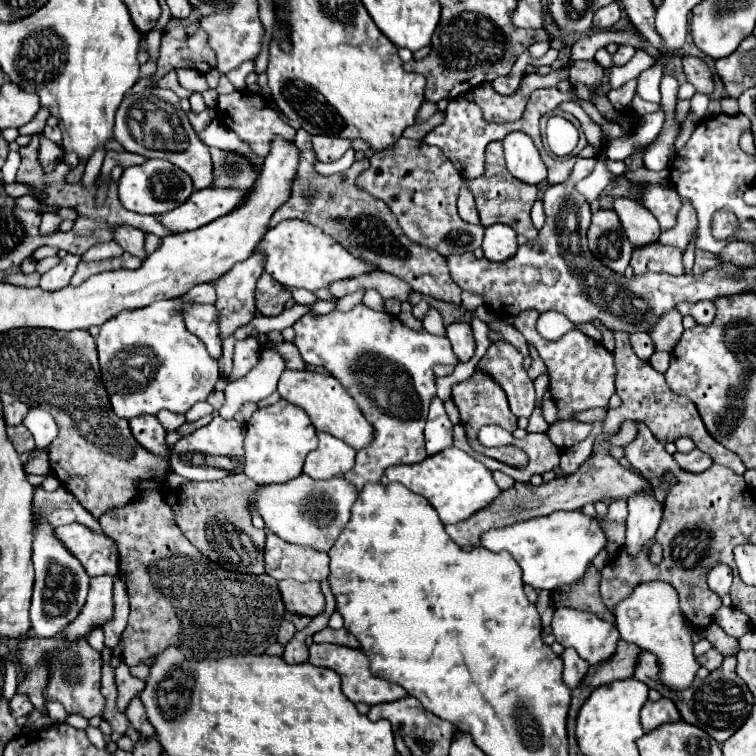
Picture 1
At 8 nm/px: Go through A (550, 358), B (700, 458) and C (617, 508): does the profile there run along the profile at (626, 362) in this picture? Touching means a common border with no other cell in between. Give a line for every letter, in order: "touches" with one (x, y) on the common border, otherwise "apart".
A: touches (616, 372)
B: touches (706, 454)
C: apart

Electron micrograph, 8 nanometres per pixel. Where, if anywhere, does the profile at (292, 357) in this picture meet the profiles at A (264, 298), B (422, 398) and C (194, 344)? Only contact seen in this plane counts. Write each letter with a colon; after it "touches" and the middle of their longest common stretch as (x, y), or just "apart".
A: apart
B: touches (299, 351)
C: apart

